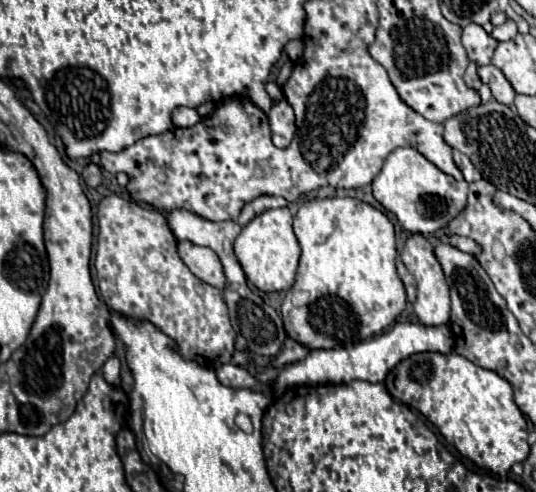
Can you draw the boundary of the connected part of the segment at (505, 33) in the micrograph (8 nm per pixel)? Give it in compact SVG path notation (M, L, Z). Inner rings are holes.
M505 22L501 26L495 26L493 32L491 32L491 36L497 38L499 42L501 40L511 40L515 34L517 34L517 24L515 22Z

